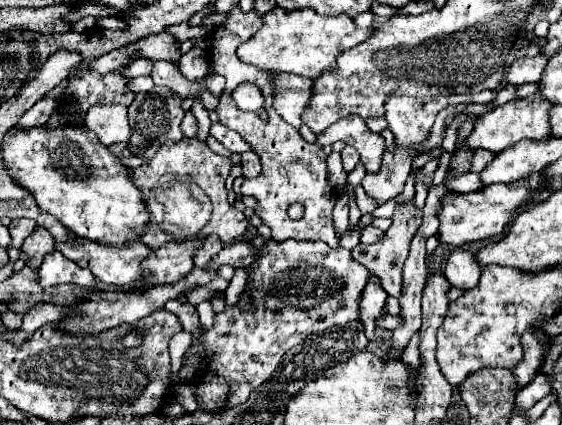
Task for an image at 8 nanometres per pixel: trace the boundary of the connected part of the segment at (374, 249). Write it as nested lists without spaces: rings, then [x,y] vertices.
[[[407,201],[407,203],[401,203],[397,205],[395,213],[393,213],[393,225],[385,231],[385,237],[381,241],[377,241],[375,245],[357,245],[351,253],[351,257],[355,257],[355,261],[359,261],[361,265],[367,267],[369,275],[371,277],[377,277],[381,287],[393,295],[393,297],[401,297],[401,285],[403,285],[403,263],[409,255],[409,243],[411,239],[415,237],[417,229],[419,229],[419,221],[423,219],[423,213],[421,209],[415,207],[413,201]]]

